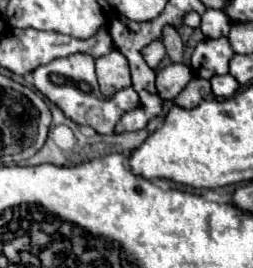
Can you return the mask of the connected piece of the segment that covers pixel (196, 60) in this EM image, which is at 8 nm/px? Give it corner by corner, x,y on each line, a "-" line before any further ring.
227,38
217,40
203,40
195,46
191,56
191,68
199,78
209,80
217,74
229,72
229,60
233,58
233,48
229,46

